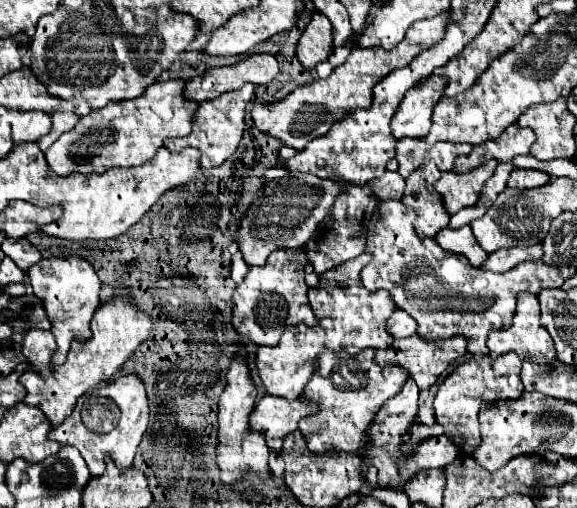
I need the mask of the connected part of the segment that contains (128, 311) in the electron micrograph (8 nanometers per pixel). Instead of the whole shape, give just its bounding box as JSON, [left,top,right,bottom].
[20,298,152,428]

